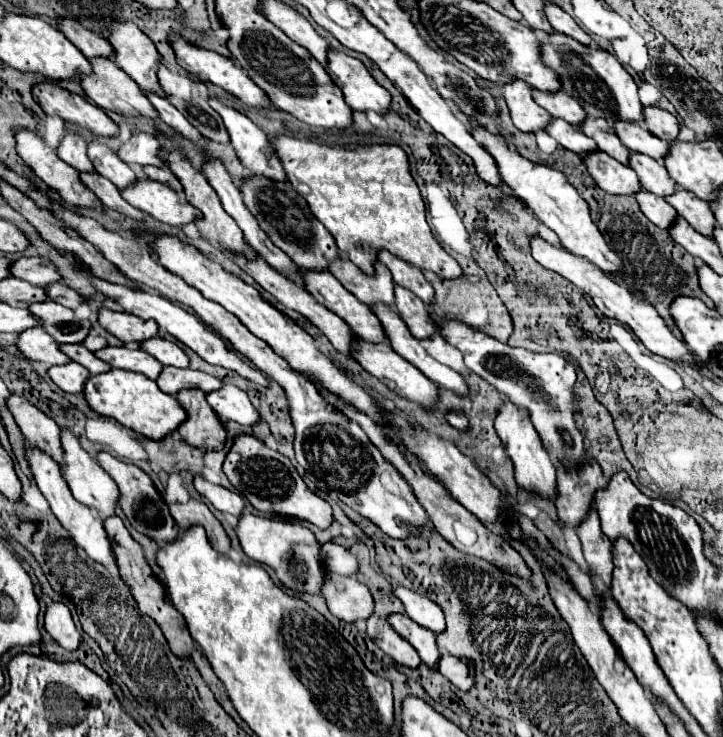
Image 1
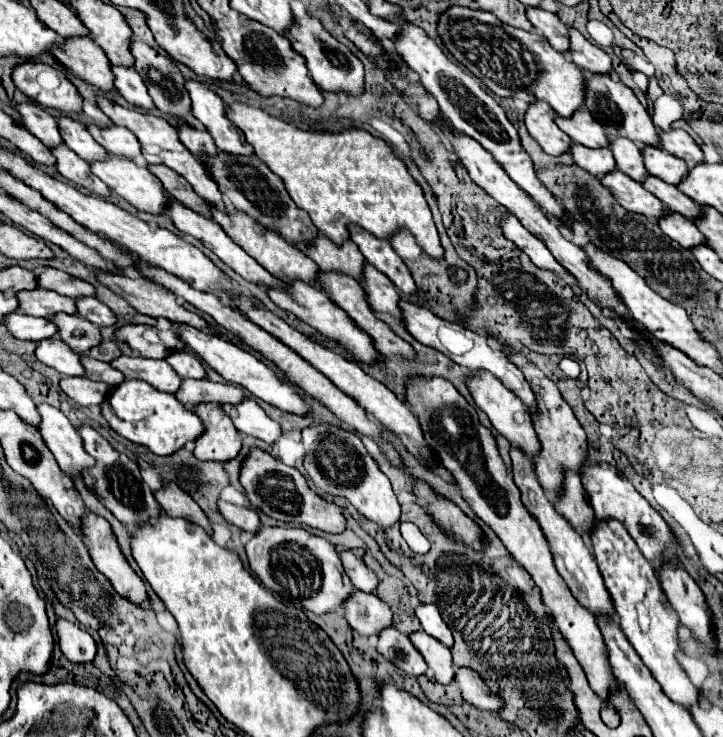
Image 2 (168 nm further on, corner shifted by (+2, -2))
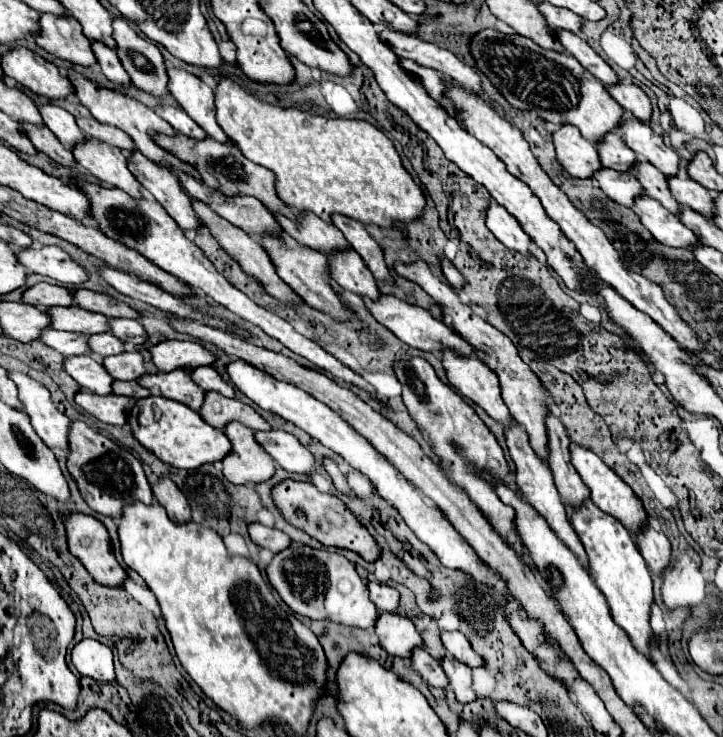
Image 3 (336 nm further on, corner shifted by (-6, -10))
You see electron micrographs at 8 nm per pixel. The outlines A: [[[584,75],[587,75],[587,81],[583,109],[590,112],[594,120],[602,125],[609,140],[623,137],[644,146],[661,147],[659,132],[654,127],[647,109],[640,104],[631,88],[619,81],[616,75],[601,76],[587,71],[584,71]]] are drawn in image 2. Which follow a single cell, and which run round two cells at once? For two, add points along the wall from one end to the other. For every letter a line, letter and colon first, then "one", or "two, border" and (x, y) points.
A: one

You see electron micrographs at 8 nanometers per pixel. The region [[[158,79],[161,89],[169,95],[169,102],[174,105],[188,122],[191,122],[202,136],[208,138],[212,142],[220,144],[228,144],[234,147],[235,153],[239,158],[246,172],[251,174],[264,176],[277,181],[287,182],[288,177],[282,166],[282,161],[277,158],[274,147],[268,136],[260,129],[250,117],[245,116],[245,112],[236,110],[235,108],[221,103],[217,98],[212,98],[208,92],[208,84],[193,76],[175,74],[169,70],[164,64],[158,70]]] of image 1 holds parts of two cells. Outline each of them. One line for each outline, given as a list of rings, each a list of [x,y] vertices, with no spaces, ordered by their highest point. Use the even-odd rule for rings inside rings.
[[[164,64],[158,70],[161,89],[169,95],[174,105],[202,136],[212,142],[228,144],[229,135],[221,117],[213,110],[208,84],[193,76],[175,74]]]
[[[217,98],[212,99],[210,104],[213,110],[220,115],[225,130],[229,135],[229,143],[234,147],[239,161],[246,169],[245,171],[277,181],[287,182],[288,177],[282,166],[282,161],[280,161],[280,158],[277,158],[276,151],[274,151],[271,141],[263,130],[255,122],[252,122],[250,117],[245,116],[244,111],[241,112],[231,106],[225,105]]]

